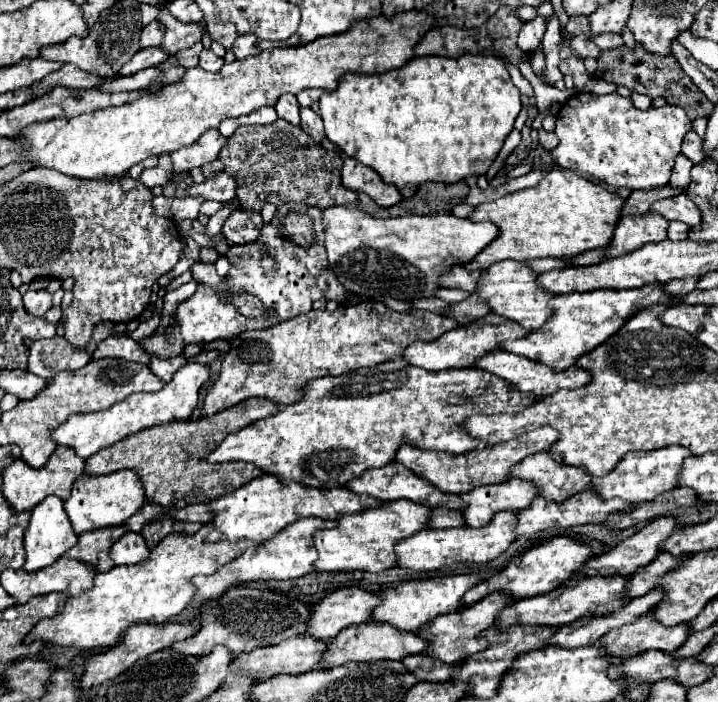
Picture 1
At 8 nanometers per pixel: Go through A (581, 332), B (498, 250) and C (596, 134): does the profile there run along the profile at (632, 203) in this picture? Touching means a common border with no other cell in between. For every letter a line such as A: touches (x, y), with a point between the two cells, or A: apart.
A: apart
B: touches (622, 207)
C: touches (650, 189)

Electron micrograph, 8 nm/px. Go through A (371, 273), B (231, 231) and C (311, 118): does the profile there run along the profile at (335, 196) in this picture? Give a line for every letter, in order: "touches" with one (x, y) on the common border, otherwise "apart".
A: touches (340, 205)
B: touches (250, 208)
C: touches (309, 135)

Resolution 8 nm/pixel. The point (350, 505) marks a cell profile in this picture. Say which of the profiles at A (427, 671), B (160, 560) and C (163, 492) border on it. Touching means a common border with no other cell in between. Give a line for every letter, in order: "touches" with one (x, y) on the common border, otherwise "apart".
A: apart
B: touches (228, 540)
C: touches (236, 489)

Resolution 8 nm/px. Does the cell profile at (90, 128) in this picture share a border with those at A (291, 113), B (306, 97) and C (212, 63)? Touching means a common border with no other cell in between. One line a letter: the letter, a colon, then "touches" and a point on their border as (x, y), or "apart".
A: touches (282, 94)
B: touches (310, 88)
C: touches (211, 71)

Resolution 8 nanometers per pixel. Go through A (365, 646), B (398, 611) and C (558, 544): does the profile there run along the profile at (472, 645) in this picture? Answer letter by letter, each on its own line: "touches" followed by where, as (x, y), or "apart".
A: touches (424, 639)
B: touches (437, 617)
C: touches (491, 593)

